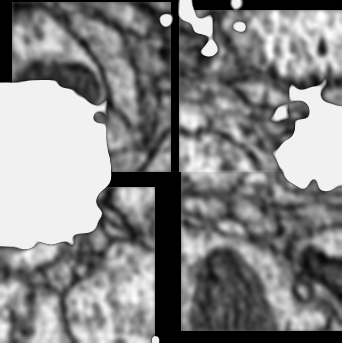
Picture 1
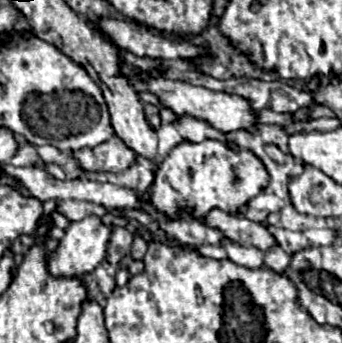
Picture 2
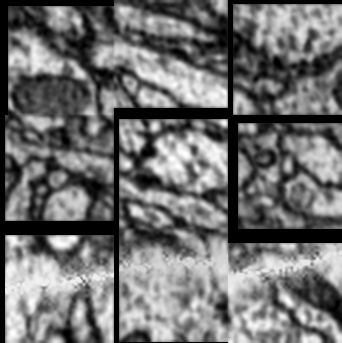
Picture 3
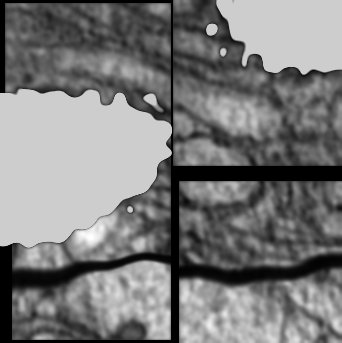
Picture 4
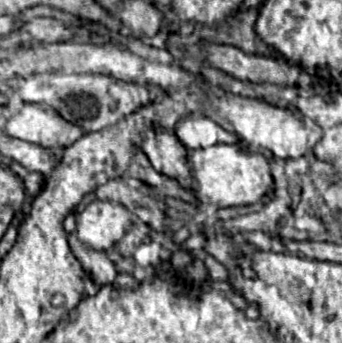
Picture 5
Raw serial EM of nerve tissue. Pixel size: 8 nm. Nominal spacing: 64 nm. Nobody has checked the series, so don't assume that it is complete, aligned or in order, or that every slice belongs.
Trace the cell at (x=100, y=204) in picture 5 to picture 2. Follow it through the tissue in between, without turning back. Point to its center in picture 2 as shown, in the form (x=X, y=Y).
(x=84, y=247)

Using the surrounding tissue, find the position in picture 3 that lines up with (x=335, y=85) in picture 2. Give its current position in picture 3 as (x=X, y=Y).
(x=320, y=80)

